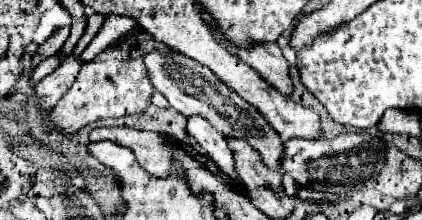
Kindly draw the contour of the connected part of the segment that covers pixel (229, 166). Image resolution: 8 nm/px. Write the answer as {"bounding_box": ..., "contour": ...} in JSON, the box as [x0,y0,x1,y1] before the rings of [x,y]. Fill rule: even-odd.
{"bounding_box":[188,117,242,185],"contour":[[[190,117],[188,119],[188,133],[204,147],[206,155],[216,163],[216,167],[234,183],[242,185],[240,175],[236,173],[234,153],[228,149],[226,139],[204,119],[204,117]]]}

